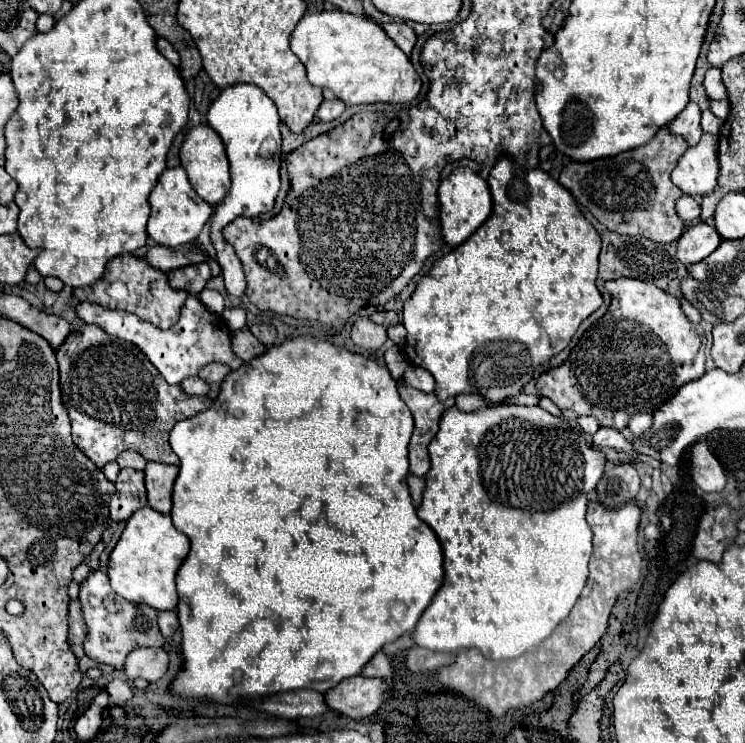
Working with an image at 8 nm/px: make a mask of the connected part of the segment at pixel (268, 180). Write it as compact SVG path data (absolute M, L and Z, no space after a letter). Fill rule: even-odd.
M239 83L221 91L217 101L207 111L207 123L221 135L231 165L231 189L221 203L215 205L211 221L211 243L215 247L215 259L219 261L229 295L241 297L245 293L245 275L235 249L223 239L221 229L235 217L257 217L273 209L279 193L279 167L281 167L281 133L279 115L275 103L255 85Z

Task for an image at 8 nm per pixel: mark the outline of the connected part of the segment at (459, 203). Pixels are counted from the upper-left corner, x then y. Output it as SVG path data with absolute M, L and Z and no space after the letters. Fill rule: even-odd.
M457 167L451 171L451 175L445 181L441 181L439 205L441 205L441 213L439 213L441 231L443 231L445 241L451 247L461 245L489 217L489 213L493 209L491 191L489 191L487 181L469 167Z

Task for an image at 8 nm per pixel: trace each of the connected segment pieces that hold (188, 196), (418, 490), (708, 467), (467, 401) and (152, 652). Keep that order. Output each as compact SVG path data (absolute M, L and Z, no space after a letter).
M183 167L163 171L155 189L149 195L149 207L151 207L151 215L147 223L147 233L153 241L165 247L179 247L179 245L193 243L213 213L211 205L205 203L191 187Z
M409 475L407 477L407 483L409 483L411 497L413 497L413 505L419 507L421 505L421 497L423 497L423 489L425 489L425 479L415 477L415 475Z
M695 443L691 447L691 467L689 467L691 481L701 487L703 491L723 491L725 487L725 471L715 455L709 451L707 443Z
M461 393L461 395L455 397L455 407L461 409L461 411L479 411L483 405L489 405L489 403L479 401L479 397L475 397L475 395Z
M145 647L135 649L125 661L125 675L129 679L147 679L159 681L169 667L169 653L163 647Z

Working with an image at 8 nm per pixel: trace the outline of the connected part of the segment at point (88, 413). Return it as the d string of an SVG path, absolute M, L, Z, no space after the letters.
M83 325L79 331L73 331L65 343L57 349L57 363L61 371L61 391L63 403L69 409L71 417L71 435L73 443L99 467L103 469L109 461L115 461L117 455L125 449L137 451L147 461L179 465L177 455L169 447L169 433L173 425L181 419L193 417L199 411L211 407L211 399L189 397L179 385L169 385L151 361L141 353L139 347L107 335L97 325Z

